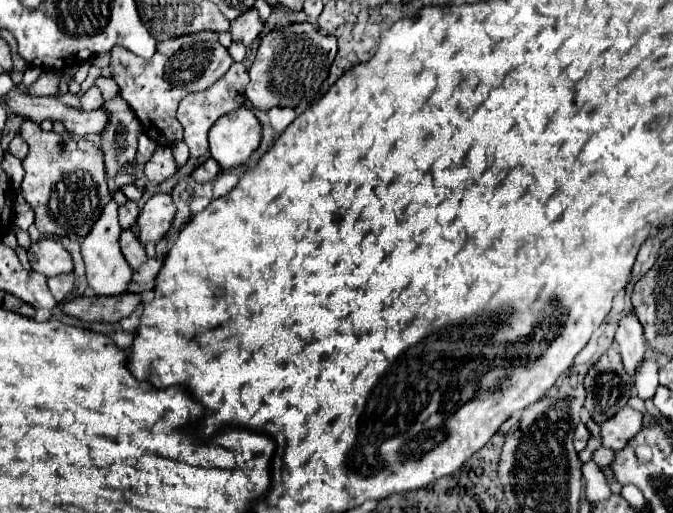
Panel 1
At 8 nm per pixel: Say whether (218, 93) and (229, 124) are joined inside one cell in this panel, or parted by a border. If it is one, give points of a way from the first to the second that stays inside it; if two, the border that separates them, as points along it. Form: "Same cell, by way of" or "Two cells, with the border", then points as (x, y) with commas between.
Two cells, with the border (209, 156), (208, 133), (211, 126), (221, 116), (235, 111), (243, 105)

